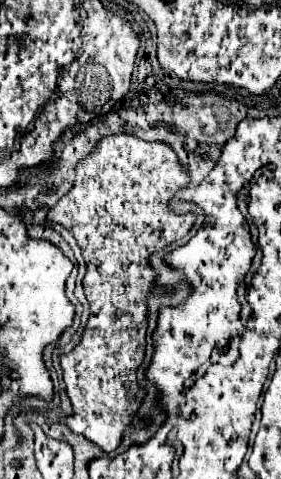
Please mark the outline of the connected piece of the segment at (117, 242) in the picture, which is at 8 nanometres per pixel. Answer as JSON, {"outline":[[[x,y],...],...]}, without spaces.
{"outline":[[[117,134],[103,138],[91,154],[87,154],[75,168],[75,182],[71,190],[47,212],[51,222],[63,224],[77,240],[83,250],[87,274],[83,278],[83,290],[91,306],[89,324],[83,332],[81,342],[69,354],[61,356],[63,382],[67,396],[73,404],[75,414],[65,424],[75,432],[83,434],[89,442],[97,444],[105,452],[113,452],[123,436],[123,430],[131,424],[131,416],[141,404],[143,392],[137,386],[137,368],[145,356],[145,332],[147,332],[147,304],[145,300],[153,294],[155,272],[147,266],[149,254],[163,250],[175,240],[181,240],[191,224],[193,214],[177,216],[169,212],[167,204],[173,194],[189,184],[187,172],[177,162],[175,152],[163,142],[145,142],[135,136]]]}

